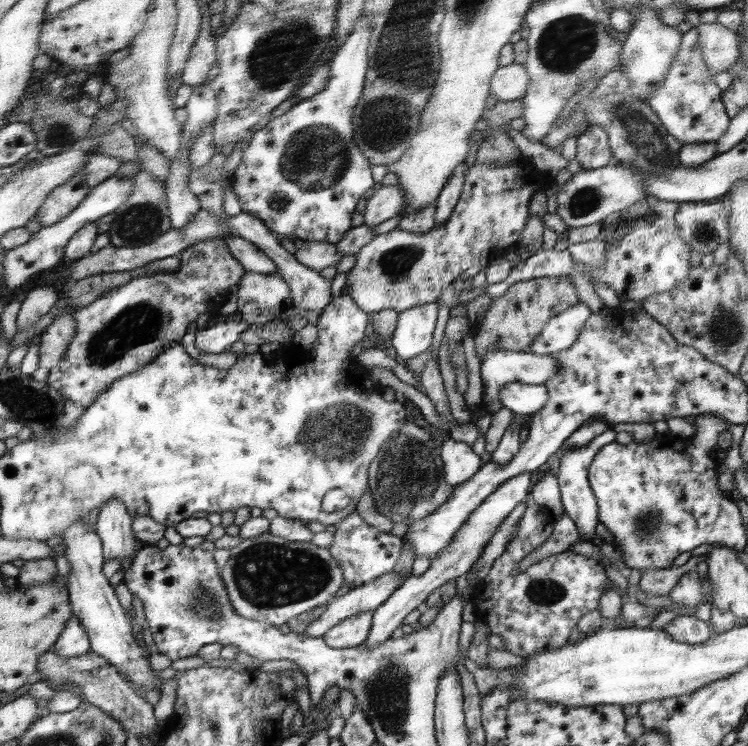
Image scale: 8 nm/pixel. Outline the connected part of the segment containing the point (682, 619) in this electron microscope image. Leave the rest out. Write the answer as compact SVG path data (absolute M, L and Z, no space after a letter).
M676 616L662 630L672 640L685 644L707 643L714 634L708 621L698 620L694 616Z

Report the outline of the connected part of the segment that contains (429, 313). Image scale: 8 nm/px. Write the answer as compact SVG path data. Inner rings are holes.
M437 302L398 312L397 325L391 334L398 357L411 359L432 346L437 312Z

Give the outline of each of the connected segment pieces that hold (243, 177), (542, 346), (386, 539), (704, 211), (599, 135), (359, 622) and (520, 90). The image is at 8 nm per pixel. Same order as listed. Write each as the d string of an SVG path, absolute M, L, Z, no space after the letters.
M361 16L356 23L355 29L350 33L350 36L343 42L343 45L335 51L335 54L330 57L328 62L329 79L322 92L318 92L315 96L308 99L303 99L302 102L296 104L288 110L283 116L278 116L274 120L270 120L267 126L258 130L253 136L251 144L248 144L243 152L242 162L234 170L232 190L237 193L240 199L240 204L243 212L247 212L256 218L259 218L270 231L280 240L287 238L302 238L304 242L326 242L329 244L338 244L343 237L352 229L352 214L356 212L358 202L362 200L362 196L374 186L372 180L372 172L370 172L370 162L360 152L354 144L354 126L352 126L352 116L354 108L359 104L359 99L363 95L363 88L366 86L366 76L369 67L369 51L368 48L371 42L371 16Z
M586 303L568 307L566 311L548 322L542 334L531 344L528 351L541 355L556 355L570 348L579 338L591 314Z
M356 510L351 512L336 527L338 529L332 536L332 545L327 549L344 569L347 584L352 584L353 588L358 588L358 586L370 584L380 576L386 576L395 571L398 560L404 551L402 538L392 534L382 534L382 529L372 528Z
M724 201L682 202L675 221L684 244L702 255L730 241L729 210Z
M591 126L577 139L576 160L582 170L596 170L614 163L608 134L600 126Z
M372 611L356 614L336 624L323 640L334 649L360 647L367 642L370 635L370 620L374 620Z
M516 63L500 67L492 79L492 95L500 102L521 100L526 95L529 74L524 65Z

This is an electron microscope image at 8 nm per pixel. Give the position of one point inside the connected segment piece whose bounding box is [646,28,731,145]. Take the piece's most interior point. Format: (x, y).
(689, 104)

